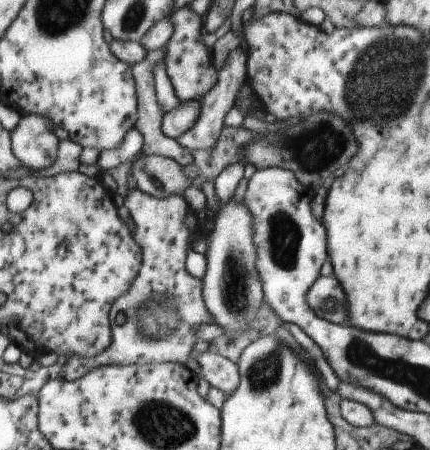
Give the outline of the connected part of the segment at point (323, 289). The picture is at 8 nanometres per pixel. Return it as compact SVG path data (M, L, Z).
M319 276L308 291L308 306L321 318L341 325L348 319L347 299L335 281L335 277Z

